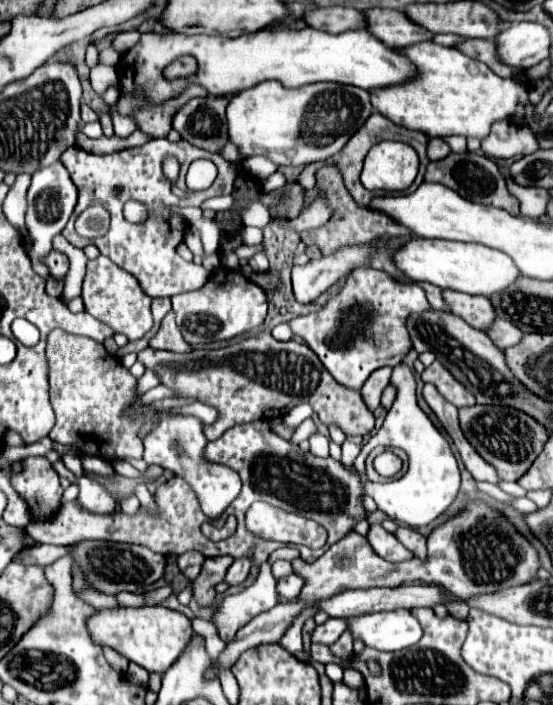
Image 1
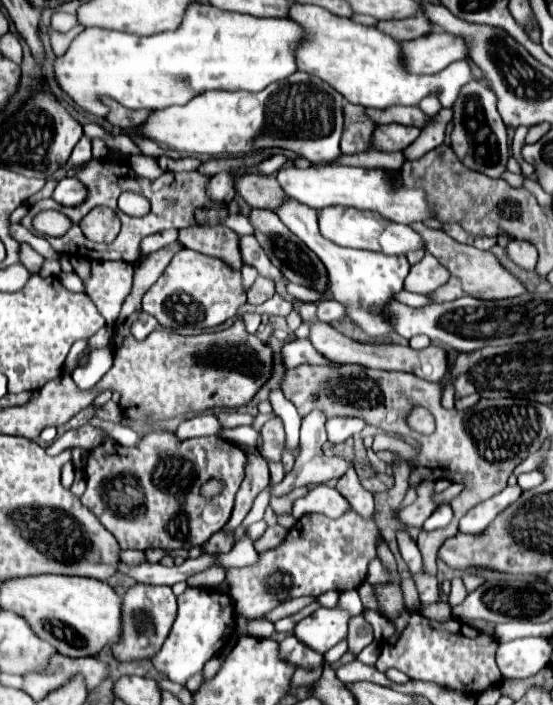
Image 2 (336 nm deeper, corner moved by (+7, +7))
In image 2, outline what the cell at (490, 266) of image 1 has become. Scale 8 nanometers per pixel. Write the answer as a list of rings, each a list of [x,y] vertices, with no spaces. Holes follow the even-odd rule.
[[[324,208],[320,210],[318,220],[320,220],[322,236],[332,240],[338,246],[372,250],[382,254],[396,254],[396,256],[406,256],[408,252],[414,250],[426,250],[426,240],[418,232],[414,232],[410,226],[386,220],[378,212],[358,210],[358,208]]]

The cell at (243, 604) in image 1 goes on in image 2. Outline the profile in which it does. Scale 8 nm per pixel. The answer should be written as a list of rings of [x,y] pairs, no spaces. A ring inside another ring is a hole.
[[[188,586],[182,596],[178,596],[178,616],[176,622],[160,648],[152,658],[154,668],[176,684],[186,684],[194,674],[202,672],[204,664],[224,648],[226,640],[234,634],[236,610],[232,598],[226,592],[212,588],[192,588]]]

